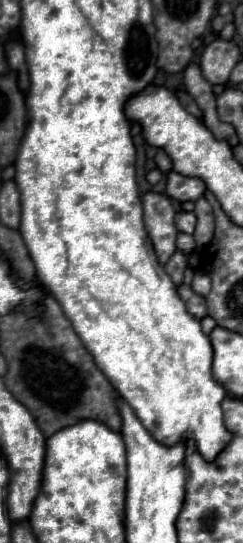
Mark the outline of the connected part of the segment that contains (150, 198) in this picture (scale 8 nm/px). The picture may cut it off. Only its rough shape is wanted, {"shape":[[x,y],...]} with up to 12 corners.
{"shape":[[144,194],[144,224],[160,264],[176,252],[176,208]]}

